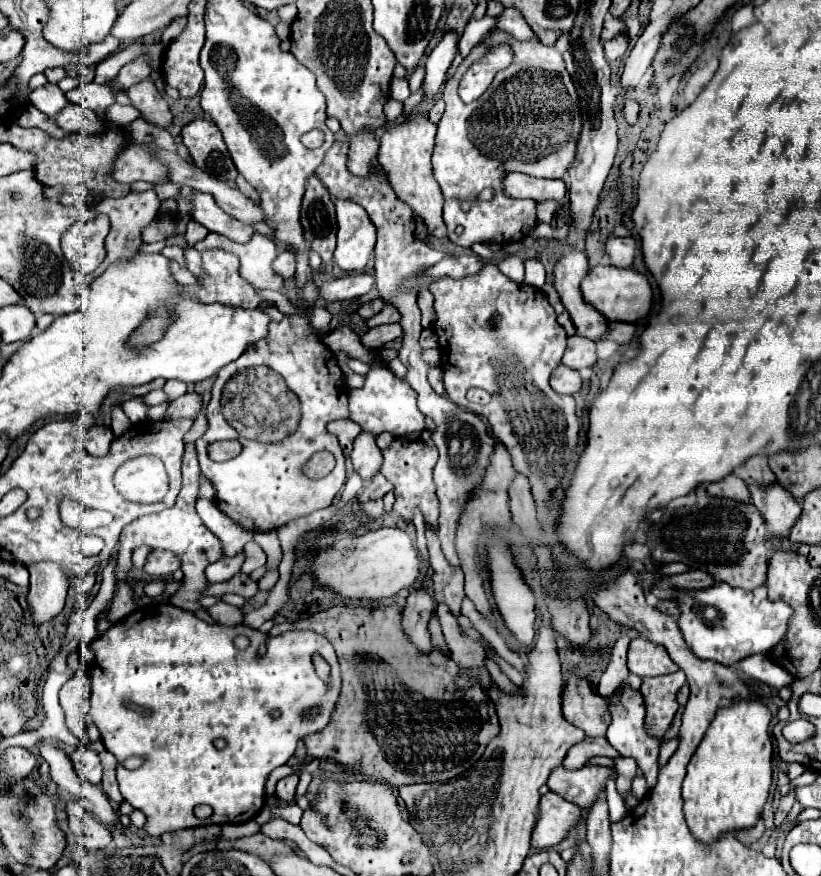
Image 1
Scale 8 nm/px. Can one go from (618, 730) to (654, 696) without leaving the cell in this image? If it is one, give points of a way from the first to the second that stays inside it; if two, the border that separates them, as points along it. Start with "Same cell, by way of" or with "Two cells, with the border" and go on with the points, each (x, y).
Two cells, with the border (639, 691), (643, 696), (646, 707), (644, 720), (645, 727), (647, 728), (648, 732), (652, 733), (654, 736), (657, 736), (659, 739), (663, 739)

